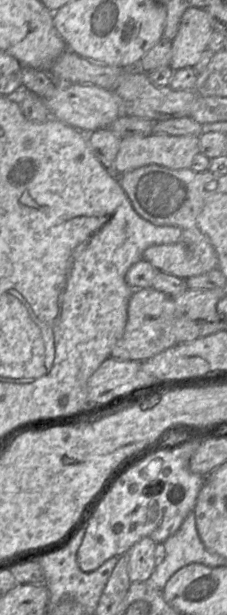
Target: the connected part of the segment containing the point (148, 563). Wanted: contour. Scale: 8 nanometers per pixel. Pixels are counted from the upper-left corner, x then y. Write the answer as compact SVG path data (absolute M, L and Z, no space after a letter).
M144 537L136 542L128 551L128 575L131 582L148 581L155 564L155 547L156 542Z

